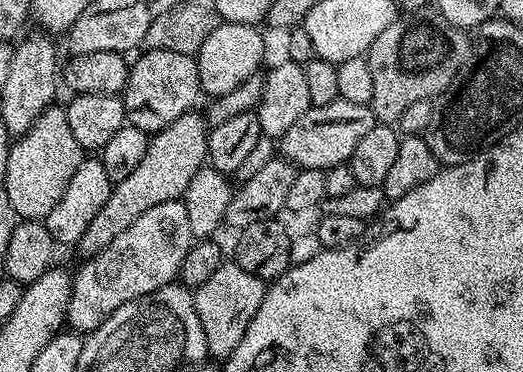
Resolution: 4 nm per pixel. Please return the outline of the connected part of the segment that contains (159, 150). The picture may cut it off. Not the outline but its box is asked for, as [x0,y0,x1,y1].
[74,111,209,259]

